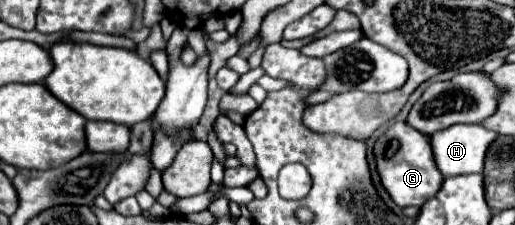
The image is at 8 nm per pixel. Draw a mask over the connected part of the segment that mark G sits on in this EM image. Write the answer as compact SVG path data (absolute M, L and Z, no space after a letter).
M393 123L375 141L373 155L375 155L381 185L399 207L409 207L409 205L421 207L427 199L431 199L439 191L443 183L441 173L437 171L437 167L433 167L433 157L429 151L429 137L421 135L407 123Z

